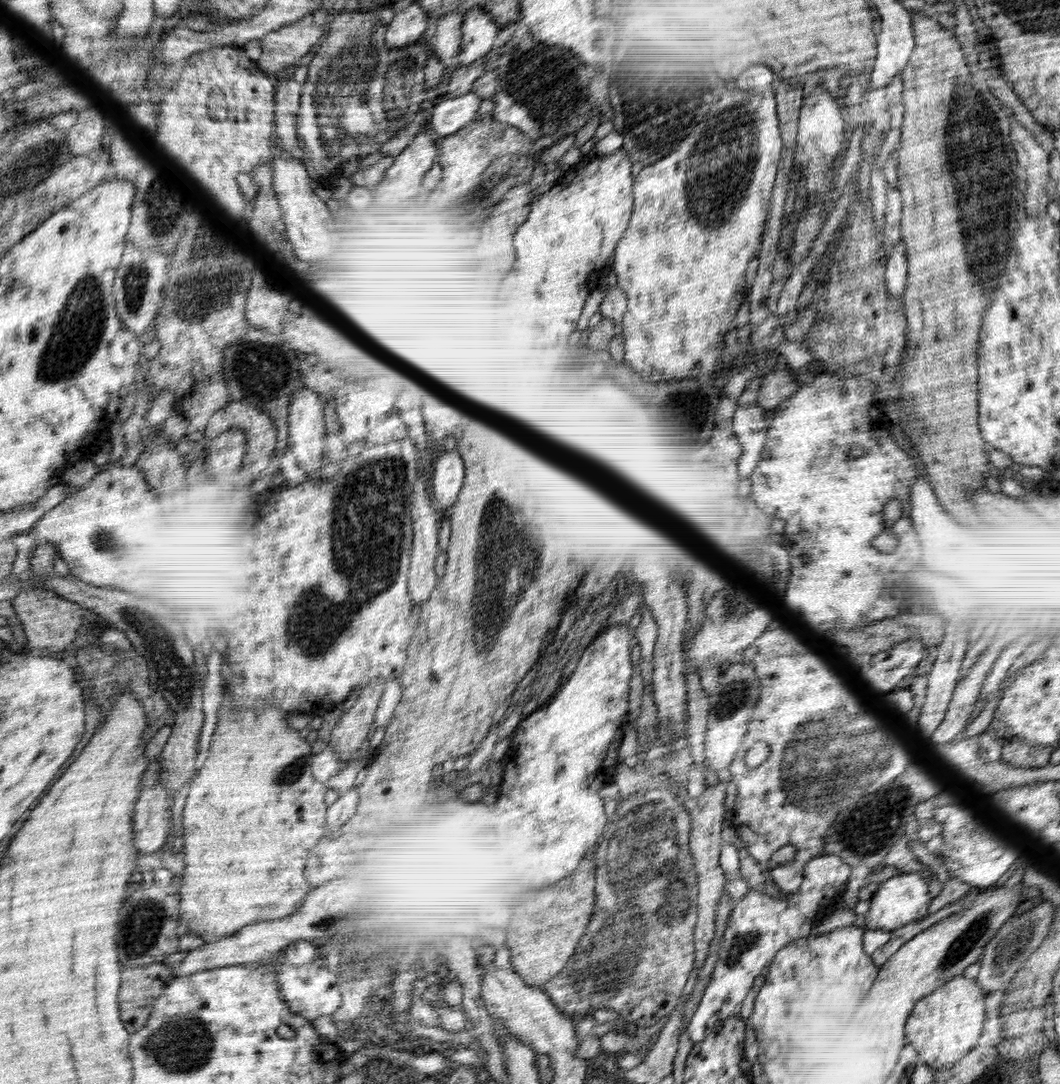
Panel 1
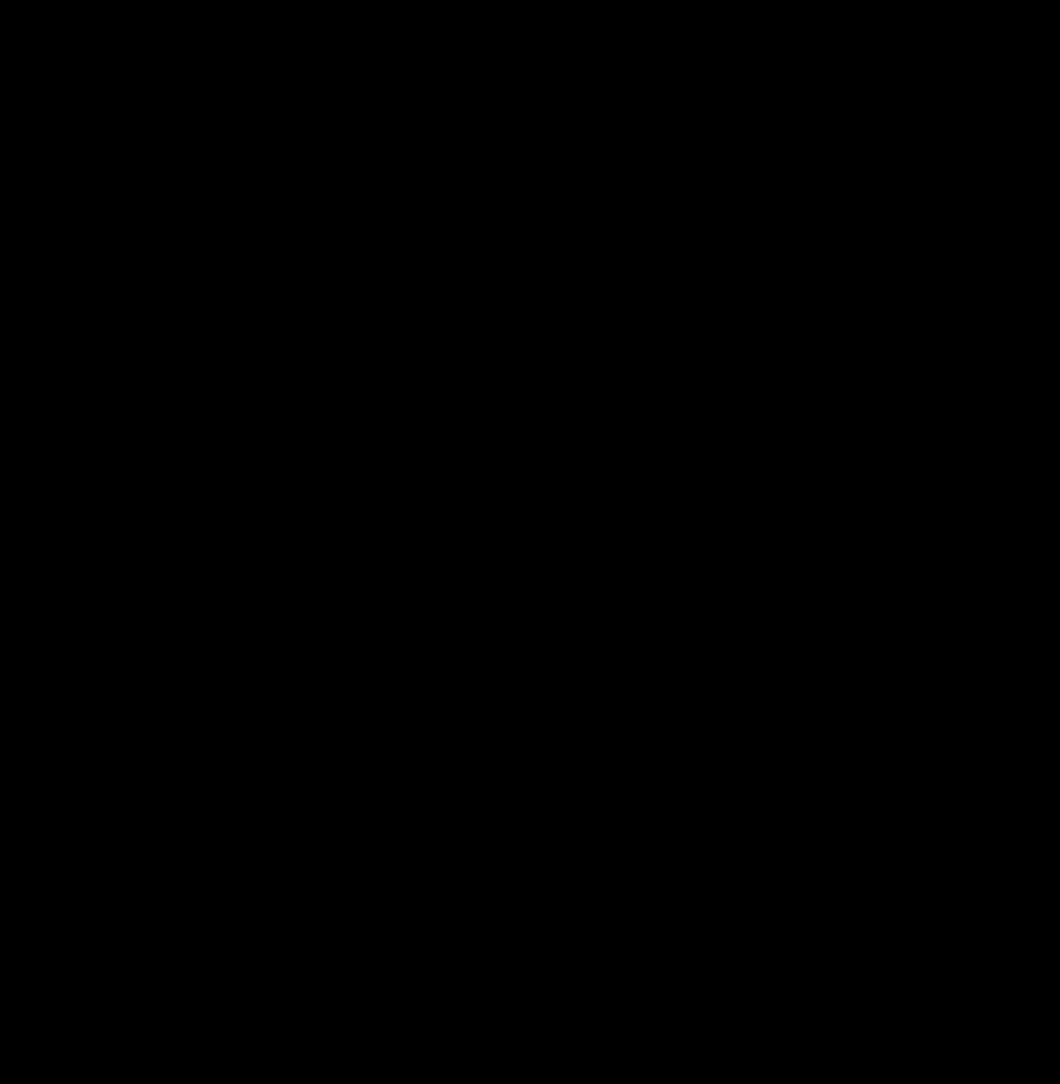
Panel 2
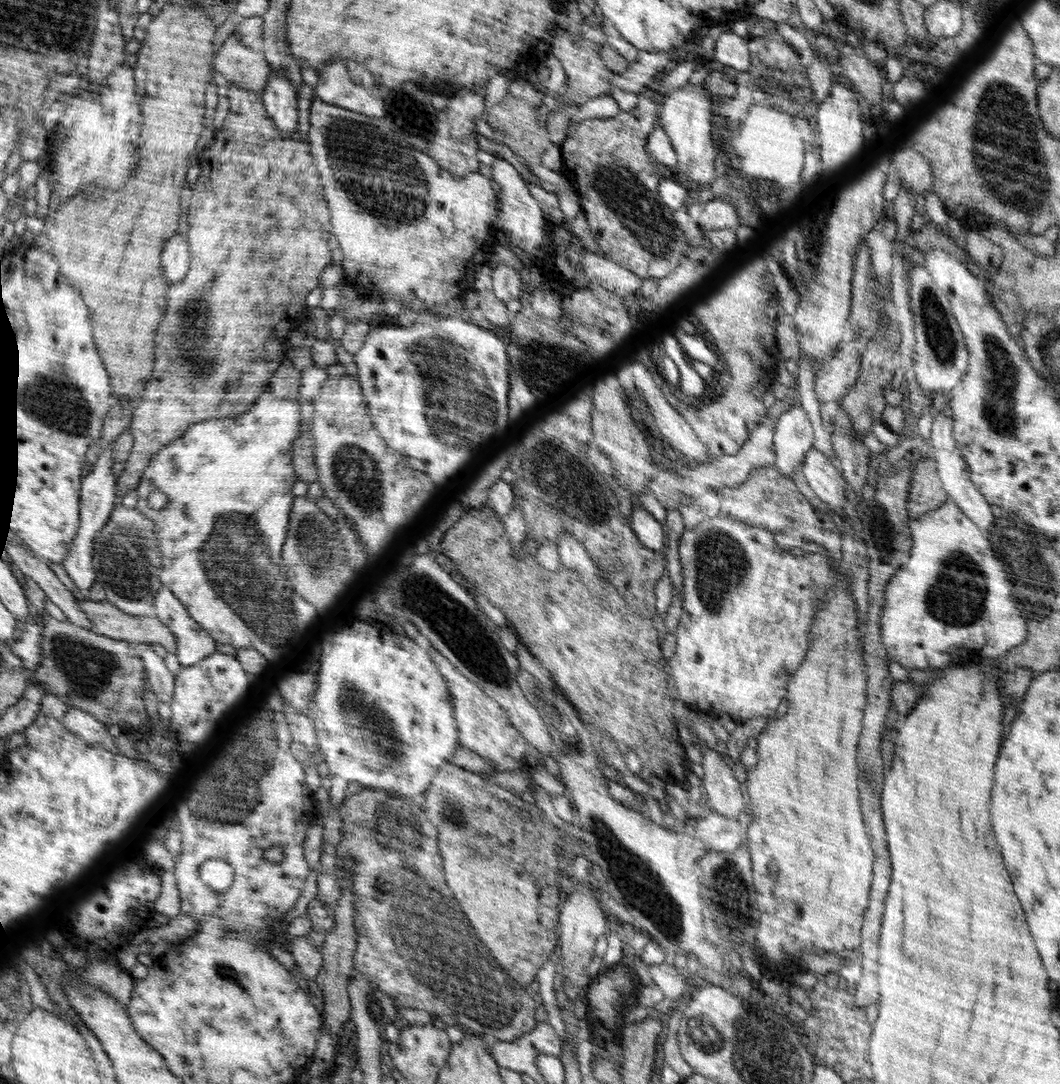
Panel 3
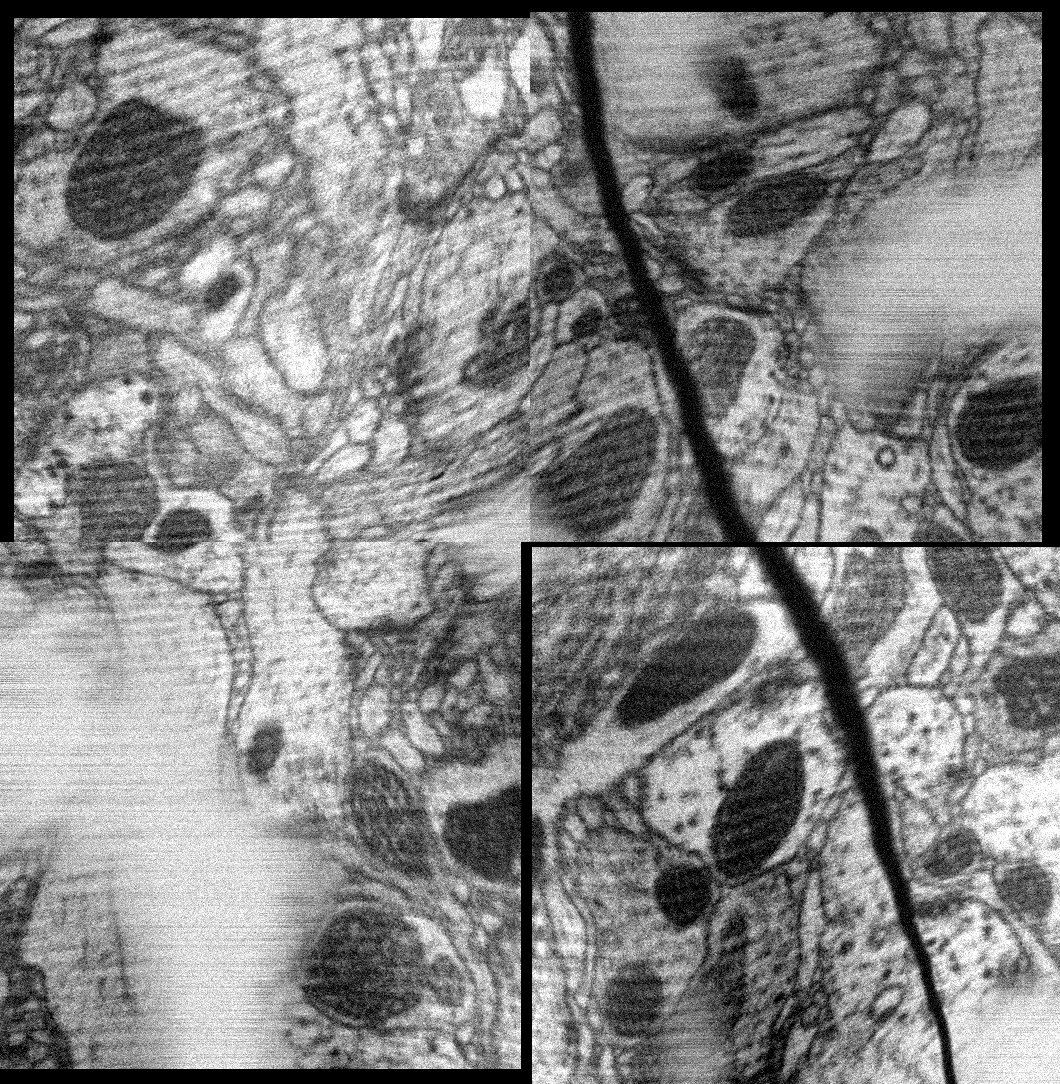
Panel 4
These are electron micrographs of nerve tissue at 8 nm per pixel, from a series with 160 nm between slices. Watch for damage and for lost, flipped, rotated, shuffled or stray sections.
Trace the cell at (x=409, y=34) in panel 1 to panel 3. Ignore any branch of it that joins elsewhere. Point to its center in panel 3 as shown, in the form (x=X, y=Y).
(x=730, y=50)

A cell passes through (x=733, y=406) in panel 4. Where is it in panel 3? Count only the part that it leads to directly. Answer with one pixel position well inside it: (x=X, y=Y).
(x=441, y=392)

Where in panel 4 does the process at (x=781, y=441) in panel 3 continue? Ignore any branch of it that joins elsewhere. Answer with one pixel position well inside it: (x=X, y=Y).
(x=363, y=418)

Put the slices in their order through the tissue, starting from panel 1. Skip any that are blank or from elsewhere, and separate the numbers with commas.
1, 3, 4

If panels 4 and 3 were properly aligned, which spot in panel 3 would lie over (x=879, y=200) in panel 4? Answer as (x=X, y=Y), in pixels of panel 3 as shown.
(x=277, y=149)

